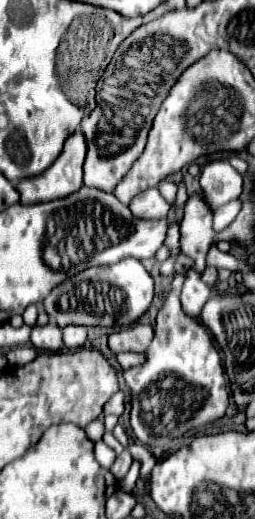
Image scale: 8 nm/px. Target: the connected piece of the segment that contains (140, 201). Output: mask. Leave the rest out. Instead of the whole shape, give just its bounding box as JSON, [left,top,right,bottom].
[129,187,168,219]

